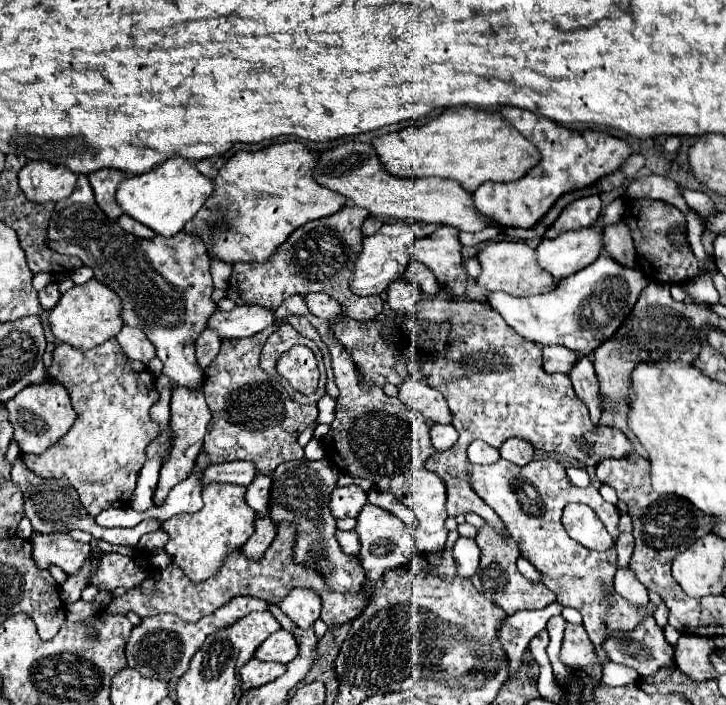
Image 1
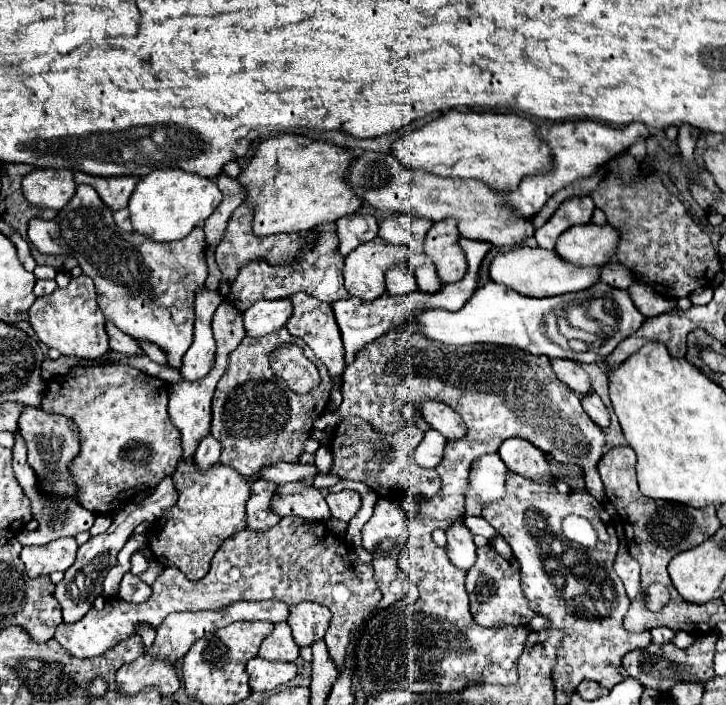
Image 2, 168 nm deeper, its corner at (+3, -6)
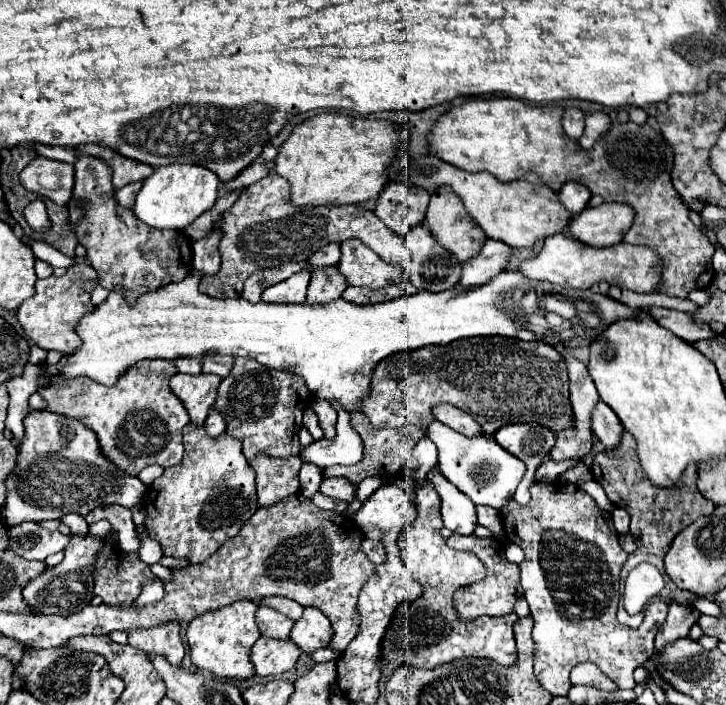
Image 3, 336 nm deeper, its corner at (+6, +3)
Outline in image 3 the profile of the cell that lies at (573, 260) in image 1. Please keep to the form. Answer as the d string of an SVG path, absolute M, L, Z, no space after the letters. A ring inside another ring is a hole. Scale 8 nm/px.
M607 204L585 208L585 212L571 218L565 234L587 246L613 246L623 240L633 224L633 208L627 204Z

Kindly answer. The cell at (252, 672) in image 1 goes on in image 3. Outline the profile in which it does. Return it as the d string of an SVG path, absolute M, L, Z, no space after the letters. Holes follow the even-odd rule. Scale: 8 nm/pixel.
M261 636L251 650L251 662L255 666L255 674L261 678L277 676L295 666L301 650L291 640L273 640Z

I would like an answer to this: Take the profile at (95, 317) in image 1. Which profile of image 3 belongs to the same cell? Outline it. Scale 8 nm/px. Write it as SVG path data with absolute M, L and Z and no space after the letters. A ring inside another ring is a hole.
M85 262L71 266L61 278L51 276L45 280L37 280L35 294L27 298L17 310L17 320L25 328L25 334L45 350L59 350L61 354L75 352L81 346L81 338L77 336L77 324L81 316L89 314L95 308L91 304L91 292L97 282L97 272Z

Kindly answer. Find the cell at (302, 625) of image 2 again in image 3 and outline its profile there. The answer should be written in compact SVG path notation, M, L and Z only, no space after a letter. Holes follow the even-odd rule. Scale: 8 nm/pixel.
M307 606L301 620L297 620L291 630L291 640L303 652L309 654L317 648L325 648L329 638L331 638L331 622L327 620L327 616L321 610Z

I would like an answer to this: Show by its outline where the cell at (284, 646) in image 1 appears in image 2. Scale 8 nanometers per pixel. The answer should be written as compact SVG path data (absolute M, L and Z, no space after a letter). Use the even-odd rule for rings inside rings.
M276 623L274 631L262 641L260 657L270 661L296 661L300 647L292 641L292 631L288 623Z

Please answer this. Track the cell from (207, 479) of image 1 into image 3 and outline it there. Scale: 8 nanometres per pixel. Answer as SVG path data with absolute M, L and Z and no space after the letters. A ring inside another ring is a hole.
M328 401L337 410L337 436L333 440L319 440L301 450L299 458L305 464L315 464L319 468L335 464L357 464L363 458L363 444L359 434L349 424L349 414L337 401Z

